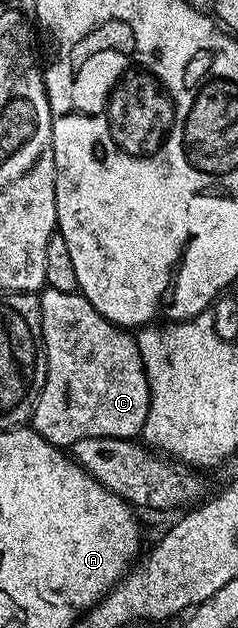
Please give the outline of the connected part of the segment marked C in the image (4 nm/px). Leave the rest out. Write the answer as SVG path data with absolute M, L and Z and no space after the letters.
M46 286L39 295L41 301L41 345L45 348L45 384L37 404L33 407L31 426L44 437L47 442L53 443L62 449L72 448L75 441L83 441L83 437L115 437L116 439L136 440L141 434L143 425L147 421L147 409L149 408L149 382L145 376L145 366L141 360L141 354L137 348L137 340L126 328L116 327L107 317L103 317L87 301L85 296L72 291L71 293L59 293L59 289L51 289Z

